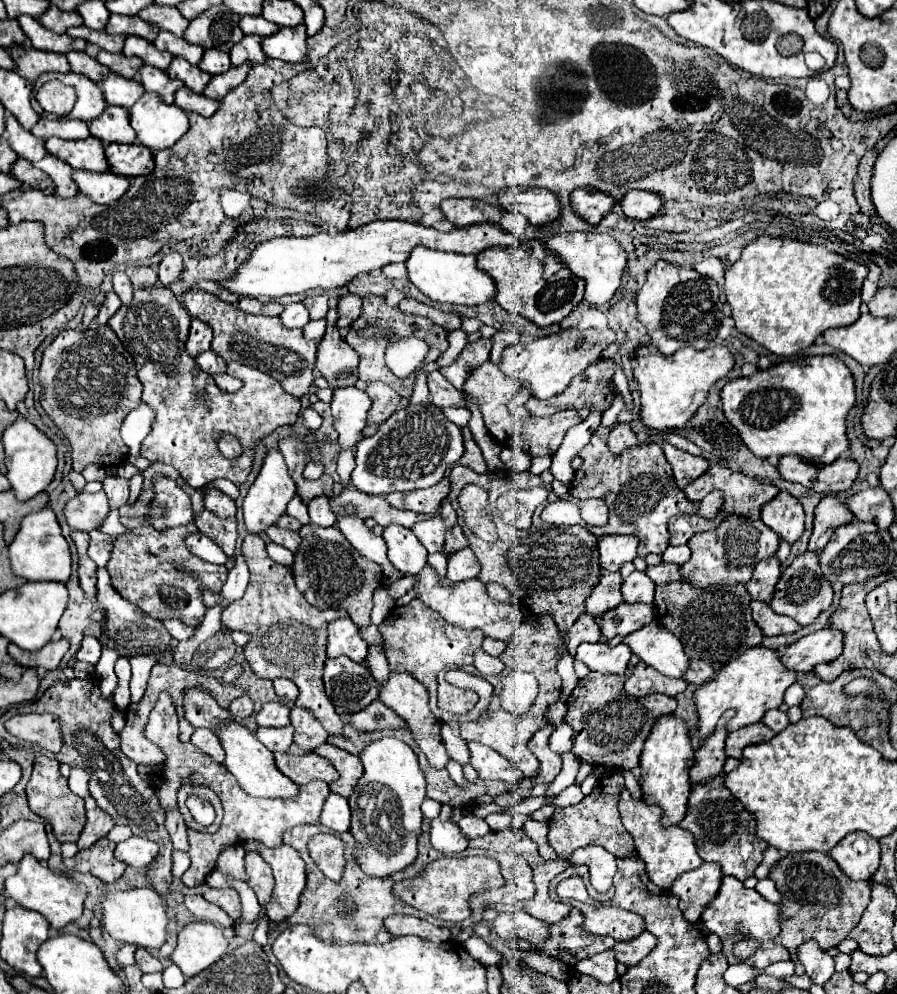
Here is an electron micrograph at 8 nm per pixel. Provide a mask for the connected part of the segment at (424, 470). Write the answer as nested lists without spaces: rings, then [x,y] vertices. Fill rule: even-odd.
[[[402,406],[378,432],[356,444],[356,468],[352,472],[352,486],[360,492],[386,496],[392,492],[430,488],[442,480],[446,468],[456,464],[464,454],[464,438],[456,424],[452,424],[442,408],[428,406]]]

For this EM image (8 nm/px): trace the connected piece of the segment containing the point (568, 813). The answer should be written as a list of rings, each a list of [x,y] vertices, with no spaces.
[[[614,772],[602,776],[594,790],[584,796],[584,800],[576,806],[566,806],[566,808],[556,808],[552,818],[548,820],[548,842],[550,846],[558,852],[560,858],[570,858],[570,854],[576,848],[598,844],[612,852],[614,856],[626,856],[634,852],[634,840],[622,826],[620,814],[618,814],[618,800],[620,800],[620,790],[624,786],[624,776]]]

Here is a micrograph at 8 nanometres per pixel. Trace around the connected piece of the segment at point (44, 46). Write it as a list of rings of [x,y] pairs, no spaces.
[[[20,16],[18,22],[20,22],[20,28],[24,30],[24,34],[32,40],[32,44],[38,50],[50,50],[50,52],[58,52],[58,54],[68,54],[70,50],[84,50],[86,44],[88,44],[82,38],[70,38],[66,34],[56,34],[56,32],[44,28],[32,16]]]

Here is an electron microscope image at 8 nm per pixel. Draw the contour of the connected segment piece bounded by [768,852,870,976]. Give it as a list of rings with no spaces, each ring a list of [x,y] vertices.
[[[820,852],[788,854],[780,862],[776,862],[768,878],[774,880],[778,892],[782,894],[780,916],[784,918],[784,922],[782,922],[782,932],[774,938],[774,942],[790,952],[798,976],[804,974],[804,968],[796,958],[798,946],[810,938],[818,940],[818,946],[822,950],[838,946],[848,936],[848,932],[858,924],[870,900],[868,880],[860,880],[860,882],[850,880],[832,860],[830,854],[820,854]]]

